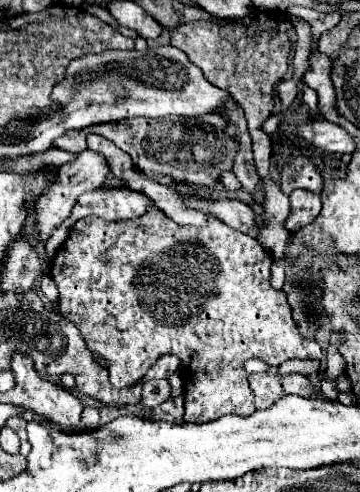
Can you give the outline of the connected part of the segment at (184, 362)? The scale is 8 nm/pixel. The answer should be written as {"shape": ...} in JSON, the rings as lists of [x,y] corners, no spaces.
{"shape":[[[151,208],[145,216],[135,218],[135,220],[117,220],[117,222],[109,222],[97,216],[87,216],[81,218],[69,232],[67,240],[61,244],[61,248],[57,250],[51,270],[49,274],[53,276],[57,288],[59,288],[59,312],[61,316],[65,316],[69,322],[73,322],[79,332],[83,334],[87,346],[91,352],[101,354],[109,366],[109,376],[111,376],[111,384],[115,388],[125,388],[125,386],[133,386],[135,382],[139,382],[145,372],[157,362],[159,356],[163,354],[175,354],[181,360],[181,374],[187,376],[185,378],[185,422],[211,422],[217,420],[225,414],[237,414],[237,416],[249,416],[255,406],[253,406],[253,392],[249,388],[247,382],[247,372],[243,368],[245,360],[249,358],[261,358],[265,360],[269,366],[279,366],[285,360],[297,358],[297,360],[315,360],[321,358],[321,346],[315,340],[307,340],[301,338],[301,332],[295,326],[293,314],[291,314],[291,306],[287,302],[287,294],[283,290],[275,290],[269,284],[269,268],[271,268],[271,254],[251,236],[241,234],[239,230],[233,230],[229,226],[225,226],[223,222],[217,222],[217,218],[207,218],[207,226],[205,228],[193,228],[193,226],[177,226],[171,218],[167,218],[159,208]]]}

